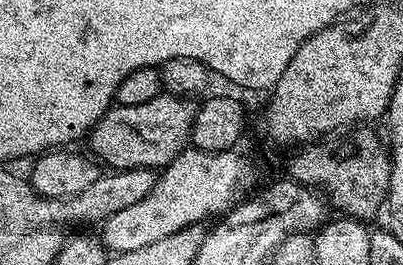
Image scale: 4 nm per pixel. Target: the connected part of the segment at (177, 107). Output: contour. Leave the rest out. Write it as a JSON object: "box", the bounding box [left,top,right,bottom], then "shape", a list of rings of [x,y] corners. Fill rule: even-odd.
{"box":[89,94,196,170],"shape":[[[161,94],[141,106],[112,106],[89,133],[90,155],[104,165],[107,163],[106,167],[111,170],[162,170],[191,144],[196,107],[194,99],[170,94]]]}

